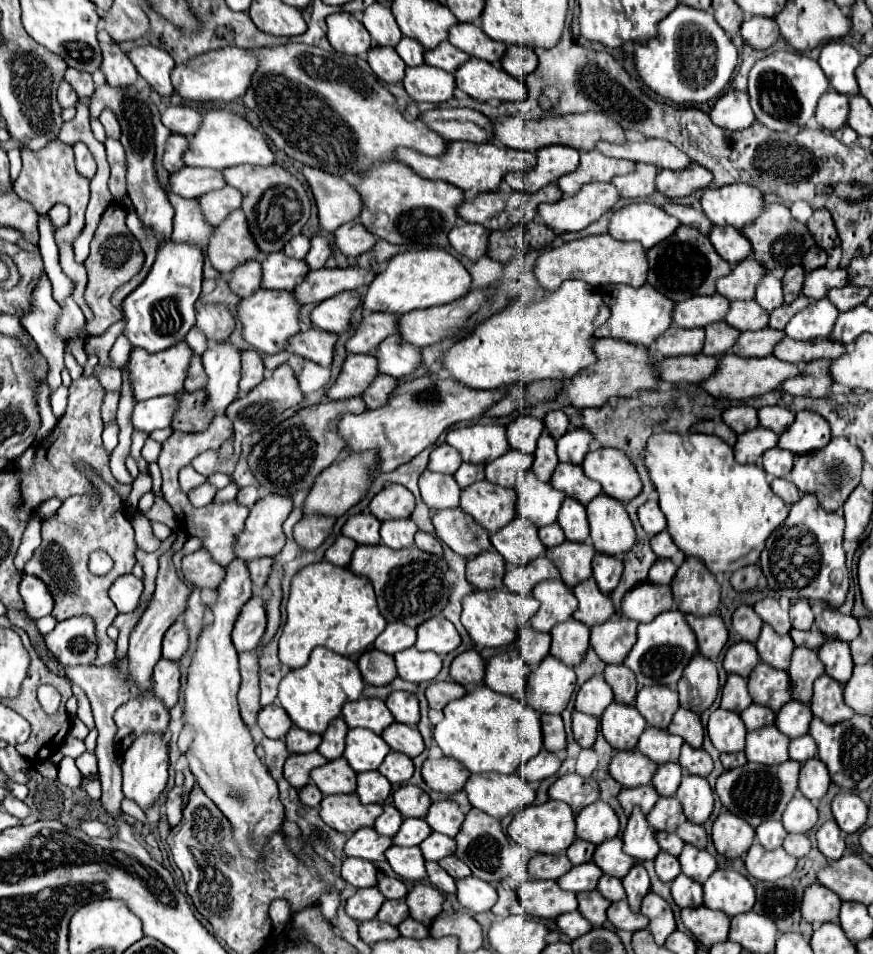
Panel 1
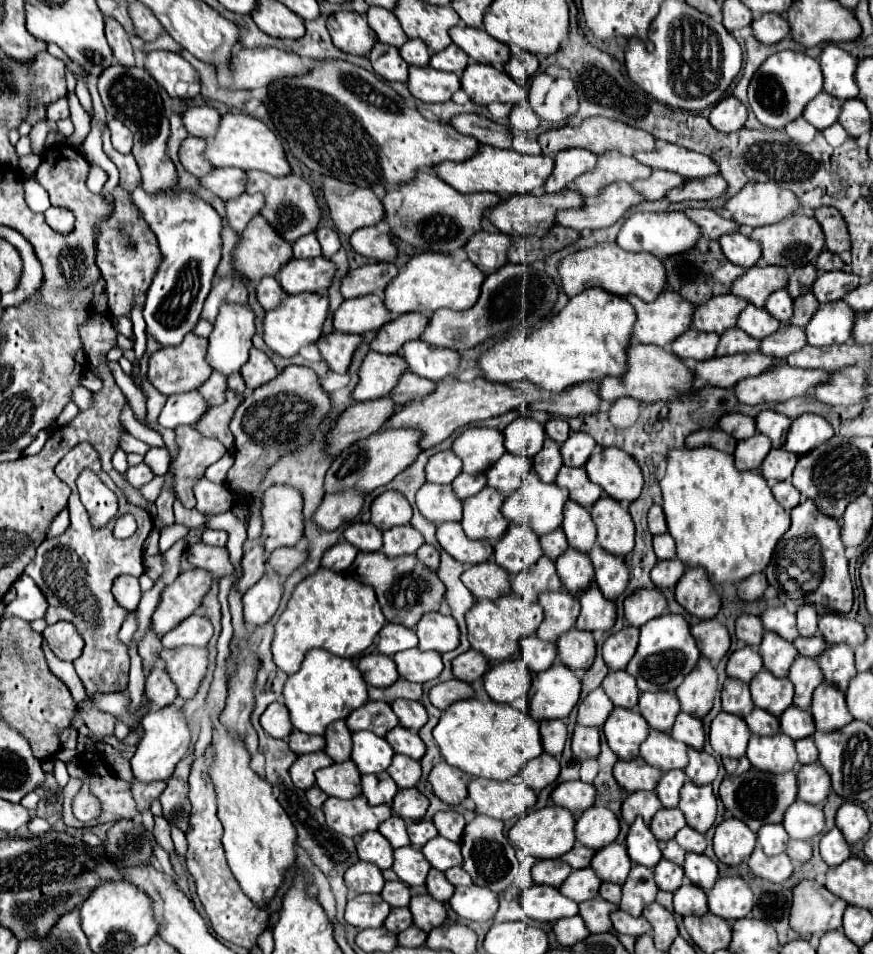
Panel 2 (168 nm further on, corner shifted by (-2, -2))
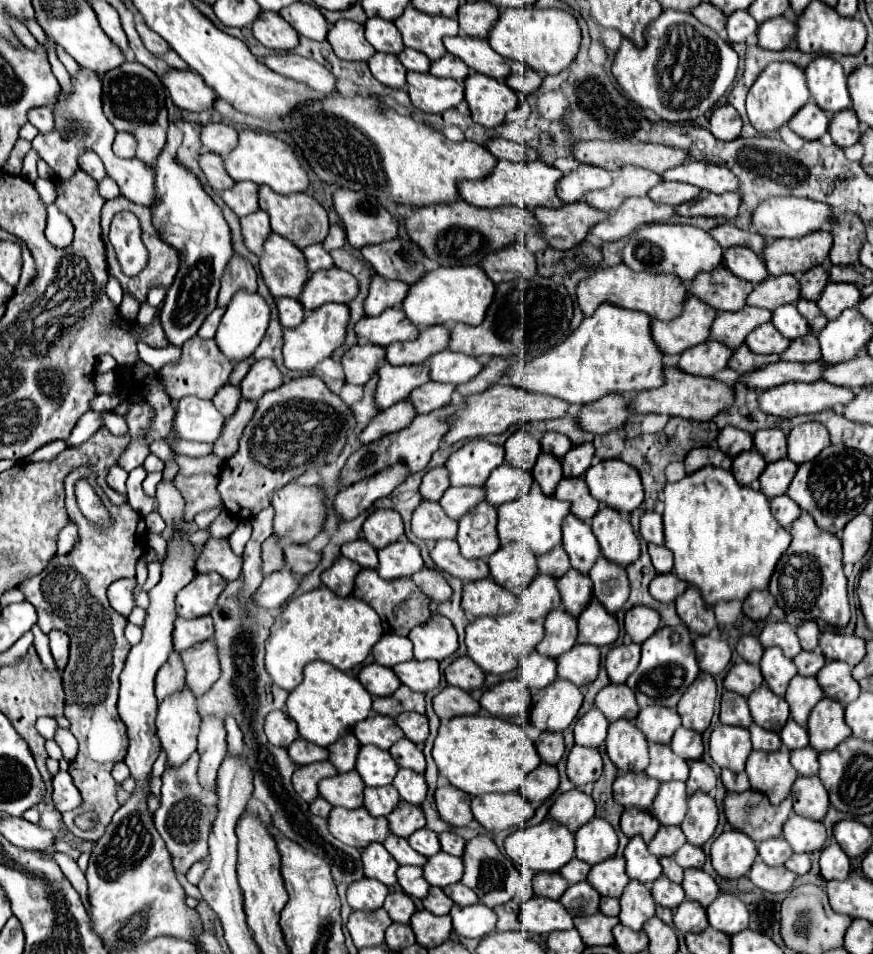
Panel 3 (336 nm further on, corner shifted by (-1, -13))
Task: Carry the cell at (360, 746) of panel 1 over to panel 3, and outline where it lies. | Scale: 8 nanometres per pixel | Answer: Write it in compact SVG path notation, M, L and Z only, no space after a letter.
M362 746L356 760L356 770L366 786L388 786L392 784L398 766L388 750L376 746Z

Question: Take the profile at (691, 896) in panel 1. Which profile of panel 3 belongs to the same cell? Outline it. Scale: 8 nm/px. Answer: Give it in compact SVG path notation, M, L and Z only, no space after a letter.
M684 900L674 910L674 926L682 932L702 932L708 926L706 910L694 900Z

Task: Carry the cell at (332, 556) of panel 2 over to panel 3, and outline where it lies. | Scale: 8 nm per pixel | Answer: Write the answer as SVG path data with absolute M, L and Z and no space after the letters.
M340 556L326 572L322 572L322 584L328 586L338 596L350 596L354 590L354 576L358 572L360 572L358 564Z

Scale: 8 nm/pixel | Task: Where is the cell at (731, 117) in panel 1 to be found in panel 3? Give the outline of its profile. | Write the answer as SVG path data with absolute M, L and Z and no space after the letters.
M724 104L714 110L710 118L710 132L718 140L726 140L726 142L736 140L740 136L740 130L742 130L742 118L734 108L730 108L730 104Z

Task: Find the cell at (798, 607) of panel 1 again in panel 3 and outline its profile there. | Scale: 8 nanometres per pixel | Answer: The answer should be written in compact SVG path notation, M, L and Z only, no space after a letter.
M814 620L804 622L798 628L798 638L800 638L800 644L804 650L814 650L818 646L818 638L820 638L820 630L818 630L816 622Z

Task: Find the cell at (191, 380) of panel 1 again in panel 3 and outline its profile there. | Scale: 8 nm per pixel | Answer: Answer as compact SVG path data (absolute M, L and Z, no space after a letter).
M226 384L226 386L222 386L222 388L216 392L216 396L212 398L212 402L214 402L214 406L218 408L218 412L222 412L222 416L228 418L230 414L234 414L234 408L238 406L240 398L242 398L242 396L240 396L240 388L234 388L234 386Z

